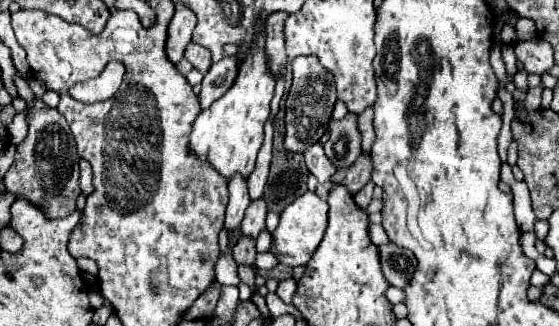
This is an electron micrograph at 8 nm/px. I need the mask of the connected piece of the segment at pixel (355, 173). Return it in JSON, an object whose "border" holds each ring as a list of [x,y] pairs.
{"border":[[[360,153],[360,157],[354,161],[354,165],[350,165],[346,169],[338,169],[330,181],[340,183],[340,185],[344,183],[348,187],[348,191],[352,195],[356,195],[370,181],[372,171],[374,171],[374,165],[372,165],[370,153]]]}

